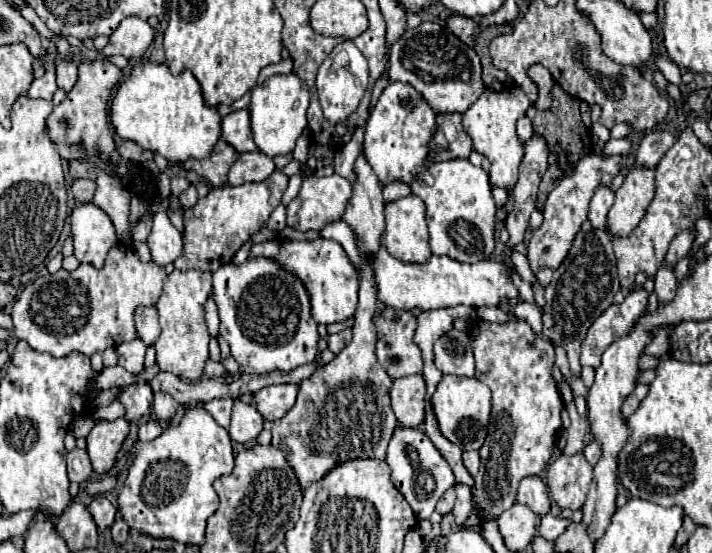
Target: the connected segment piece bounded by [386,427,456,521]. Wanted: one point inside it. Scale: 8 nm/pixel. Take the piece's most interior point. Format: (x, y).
(419, 471)

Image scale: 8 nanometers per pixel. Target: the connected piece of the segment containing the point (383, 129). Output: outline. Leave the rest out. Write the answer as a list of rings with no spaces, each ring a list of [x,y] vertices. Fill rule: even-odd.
[[[392,81],[374,105],[364,131],[364,157],[380,179],[380,185],[402,181],[410,185],[430,167],[428,143],[436,133],[436,113],[428,101],[408,83]]]

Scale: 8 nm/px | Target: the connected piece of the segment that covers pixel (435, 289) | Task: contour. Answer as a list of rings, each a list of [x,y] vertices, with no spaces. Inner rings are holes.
[[[384,247],[374,257],[374,273],[378,285],[378,299],[392,309],[442,309],[442,307],[500,307],[504,301],[510,305],[520,303],[516,285],[512,283],[512,271],[502,261],[480,261],[474,265],[448,259],[446,255],[432,255],[428,263],[410,265],[394,259]]]

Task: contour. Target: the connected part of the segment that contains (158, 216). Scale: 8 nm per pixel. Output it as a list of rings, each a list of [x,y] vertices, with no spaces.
[[[166,211],[154,213],[154,227],[148,237],[148,247],[152,253],[152,261],[162,267],[174,263],[182,255],[182,233],[170,223]]]

